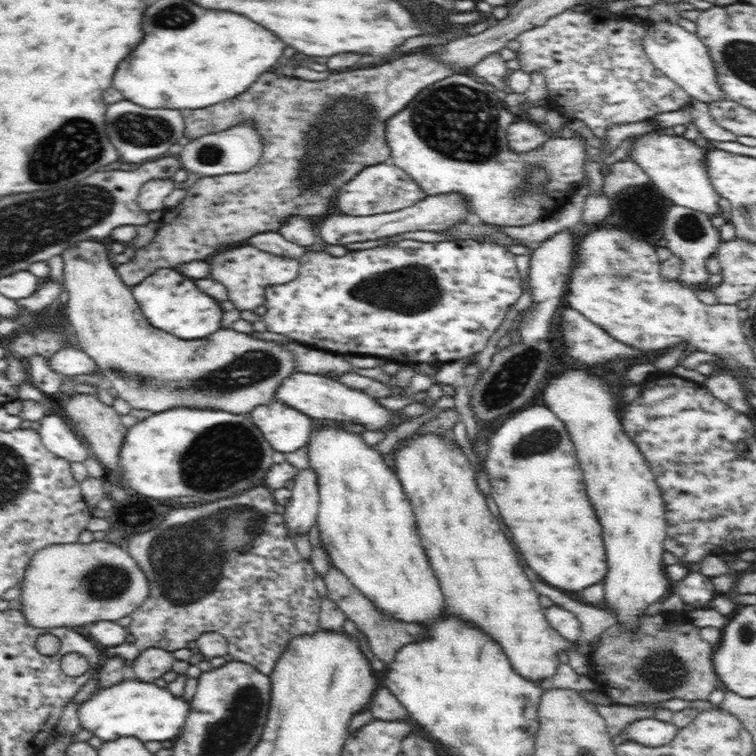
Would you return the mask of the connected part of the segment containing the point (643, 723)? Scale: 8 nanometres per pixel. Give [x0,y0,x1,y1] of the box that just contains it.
[611,717,678,747]

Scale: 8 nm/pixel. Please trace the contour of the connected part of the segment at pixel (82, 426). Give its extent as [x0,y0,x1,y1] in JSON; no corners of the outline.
[63,392,127,471]

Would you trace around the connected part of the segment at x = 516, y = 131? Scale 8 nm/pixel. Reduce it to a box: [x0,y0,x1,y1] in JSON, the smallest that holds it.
[507,122,550,154]

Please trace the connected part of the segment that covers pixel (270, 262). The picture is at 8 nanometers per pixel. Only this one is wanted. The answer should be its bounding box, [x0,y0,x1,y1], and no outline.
[205,245,300,311]

